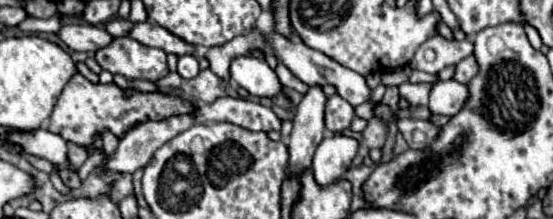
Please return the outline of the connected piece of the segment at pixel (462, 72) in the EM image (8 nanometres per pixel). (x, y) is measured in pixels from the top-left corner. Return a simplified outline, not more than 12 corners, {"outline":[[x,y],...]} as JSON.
{"outline":[[475,56],[457,64],[453,78],[467,84],[479,70]]}

